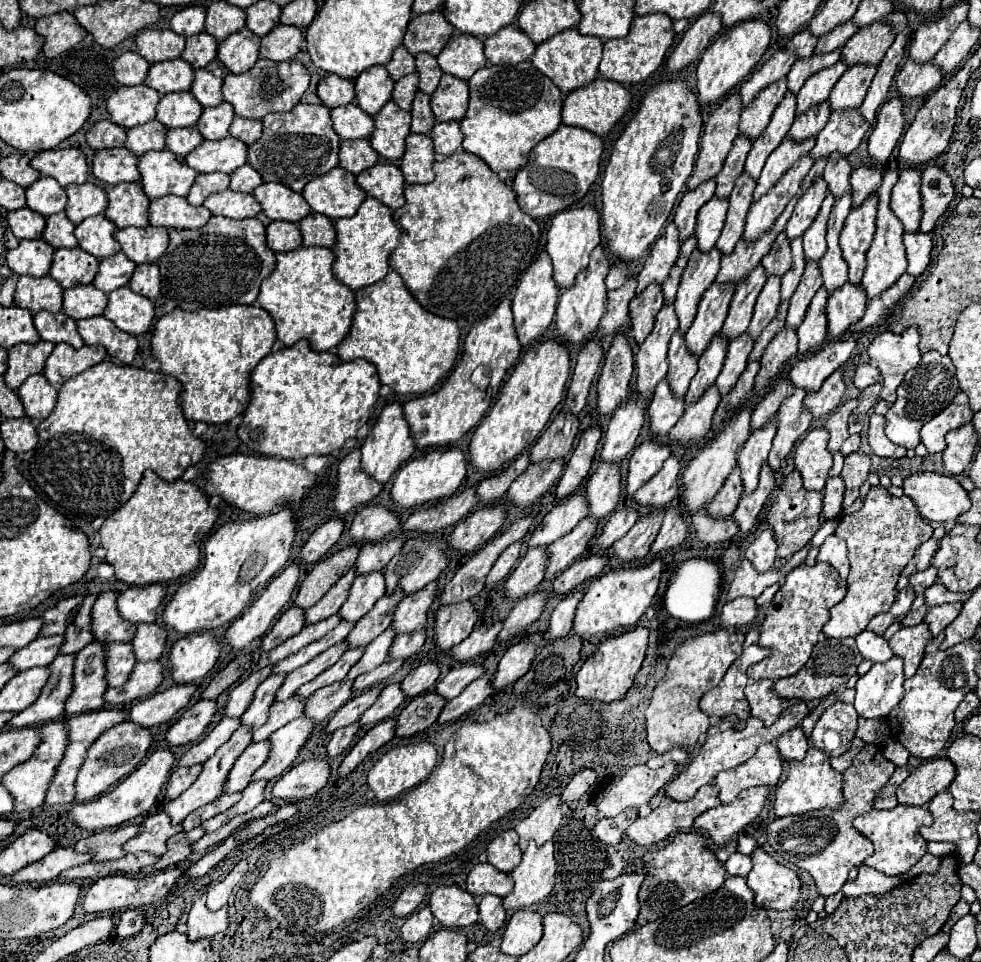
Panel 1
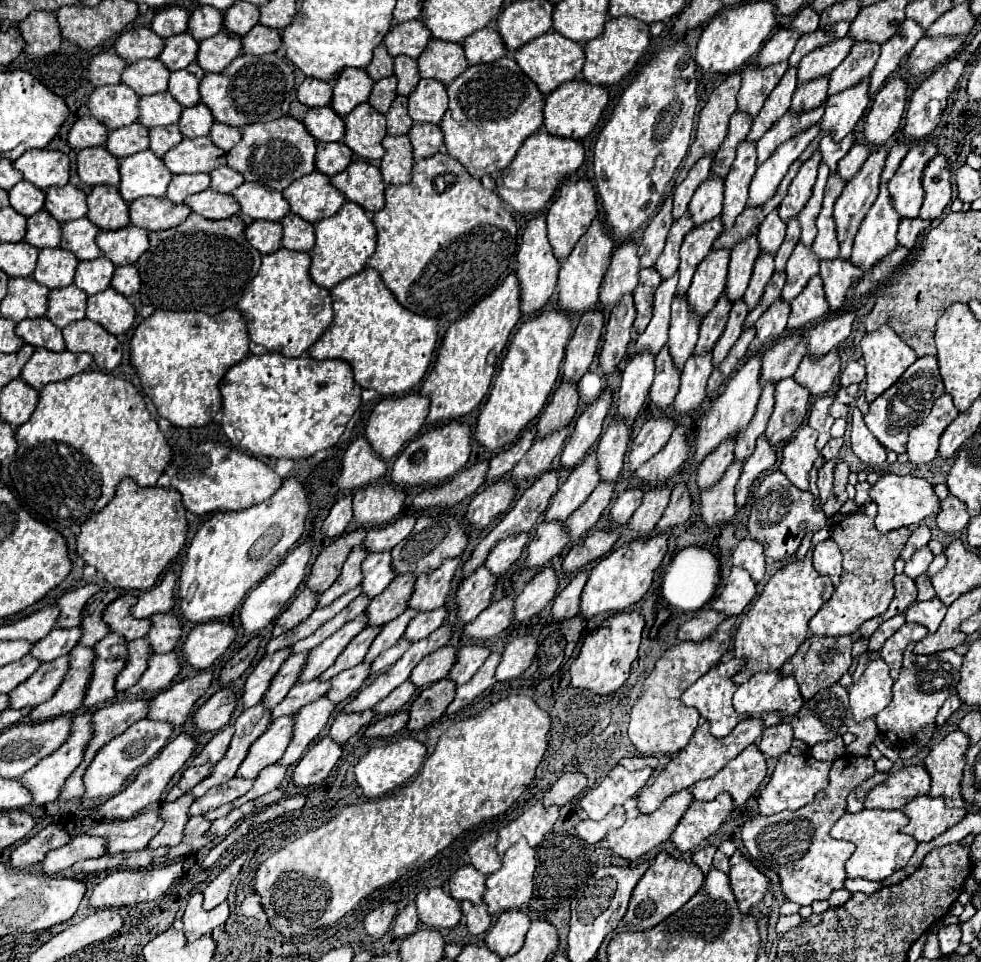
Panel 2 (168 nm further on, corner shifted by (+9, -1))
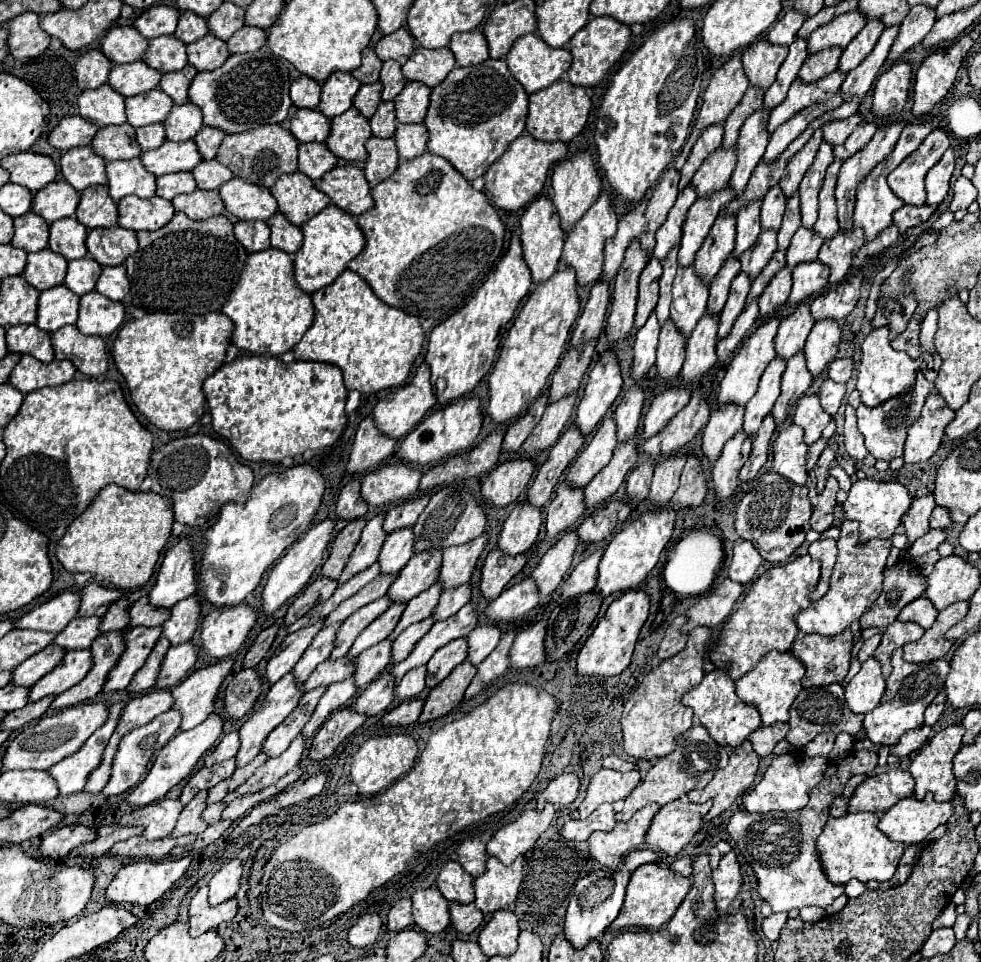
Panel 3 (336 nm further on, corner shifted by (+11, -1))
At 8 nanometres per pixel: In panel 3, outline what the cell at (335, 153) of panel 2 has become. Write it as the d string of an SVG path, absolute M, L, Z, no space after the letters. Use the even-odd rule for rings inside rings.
M325 143L299 145L299 171L303 171L313 181L321 179L335 165L337 165L337 157L327 149Z

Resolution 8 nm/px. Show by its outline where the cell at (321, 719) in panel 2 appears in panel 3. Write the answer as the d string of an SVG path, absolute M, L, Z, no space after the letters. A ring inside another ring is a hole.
M349 677L347 681L339 681L335 685L329 685L327 691L321 695L311 719L307 721L307 725L303 727L303 737L309 739L329 717L329 713L341 709L345 703L349 703L349 699L357 693L355 685L353 685L353 677Z

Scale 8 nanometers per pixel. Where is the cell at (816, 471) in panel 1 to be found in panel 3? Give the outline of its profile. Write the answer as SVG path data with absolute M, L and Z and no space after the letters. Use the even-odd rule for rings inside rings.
M789 425L779 431L773 443L773 471L779 471L783 477L791 479L797 485L807 483L805 455L809 445L803 439L803 429Z

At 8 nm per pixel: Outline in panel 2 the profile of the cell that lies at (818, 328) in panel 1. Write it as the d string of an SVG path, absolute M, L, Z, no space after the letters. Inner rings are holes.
M815 275L809 279L805 289L791 301L791 317L789 317L787 329L789 331L803 329L809 323L827 315L827 311L829 311L829 303L825 301L823 281L819 275Z

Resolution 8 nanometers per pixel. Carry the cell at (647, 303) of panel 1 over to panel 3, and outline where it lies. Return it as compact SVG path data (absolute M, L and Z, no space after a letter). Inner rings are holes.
M651 257L639 277L639 301L637 301L637 315L635 327L641 329L649 315L655 311L659 299L659 277L661 277L661 263Z

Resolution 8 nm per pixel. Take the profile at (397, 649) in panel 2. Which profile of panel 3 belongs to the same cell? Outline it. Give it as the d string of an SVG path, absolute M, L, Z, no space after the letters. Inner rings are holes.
M431 617L429 619L423 619L411 627L407 627L395 641L393 641L393 649L391 649L391 663L399 663L407 657L407 653L411 653L415 641L419 641L429 629L431 629L433 621Z

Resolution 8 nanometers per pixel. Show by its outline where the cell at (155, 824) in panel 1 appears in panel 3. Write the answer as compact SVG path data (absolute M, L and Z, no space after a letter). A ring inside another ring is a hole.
M207 791L197 793L181 811L177 825L173 829L173 833L169 837L177 839L181 835L189 835L189 833L203 833L207 829L207 823L201 819L201 811L205 809L205 799L207 799Z

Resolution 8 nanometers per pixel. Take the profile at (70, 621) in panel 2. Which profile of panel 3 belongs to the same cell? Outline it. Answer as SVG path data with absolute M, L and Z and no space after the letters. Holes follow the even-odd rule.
M89 583L79 593L81 593L81 605L79 605L79 611L77 611L79 617L93 617L93 615L103 617L109 603L113 603L121 597L119 589L101 587L101 585L95 585L95 583Z

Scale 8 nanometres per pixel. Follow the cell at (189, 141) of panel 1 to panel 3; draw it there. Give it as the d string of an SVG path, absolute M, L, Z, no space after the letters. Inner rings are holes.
M161 123L139 127L135 133L137 133L137 141L139 141L139 145L141 145L143 151L157 149L157 147L161 147L163 141L167 139L167 137L165 137L165 129L163 129Z

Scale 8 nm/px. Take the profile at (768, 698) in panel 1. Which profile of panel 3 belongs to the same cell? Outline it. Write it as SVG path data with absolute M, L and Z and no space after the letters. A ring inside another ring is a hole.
M771 651L767 653L753 671L749 671L747 675L743 675L741 679L737 679L737 697L739 701L753 705L759 715L763 725L773 725L773 723L787 723L789 717L789 707L793 705L793 701L797 699L801 687L801 679L803 679L803 665L801 661L795 661L795 657L791 657L789 653L777 653Z

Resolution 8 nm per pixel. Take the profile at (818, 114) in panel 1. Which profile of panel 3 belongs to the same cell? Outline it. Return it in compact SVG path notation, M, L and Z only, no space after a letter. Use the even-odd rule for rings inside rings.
M827 49L827 53L815 53L815 57L807 57L803 69L799 71L799 81L811 83L811 81L819 81L827 73L833 73L837 69L839 57L841 57L841 49Z

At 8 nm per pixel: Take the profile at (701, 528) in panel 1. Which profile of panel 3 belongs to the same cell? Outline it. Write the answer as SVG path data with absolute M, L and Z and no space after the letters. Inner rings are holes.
M743 431L727 441L719 461L711 469L713 489L717 499L729 499L737 489L737 477L751 453L751 437L745 437Z

